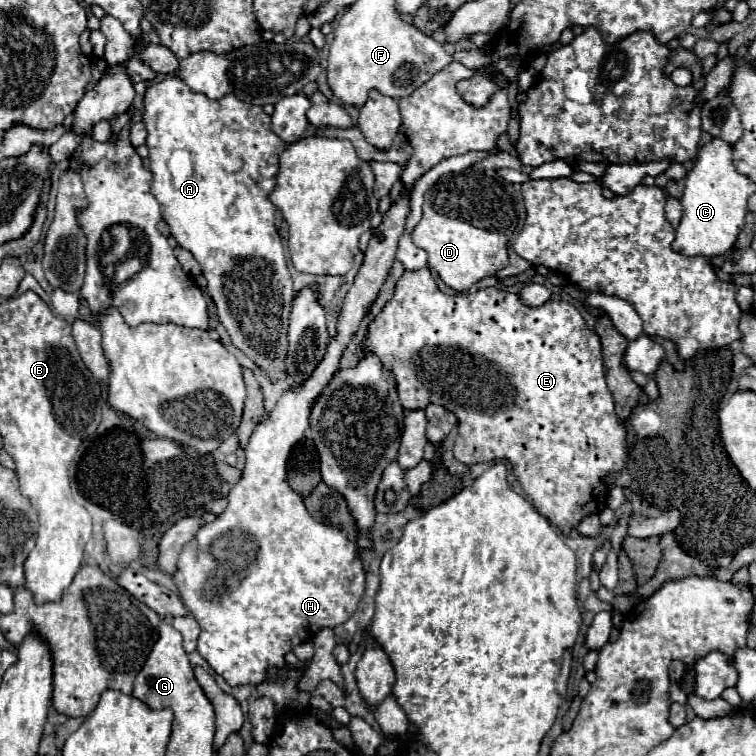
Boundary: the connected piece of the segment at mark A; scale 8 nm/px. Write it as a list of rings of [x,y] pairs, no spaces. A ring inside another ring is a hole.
[[[167,76],[155,84],[151,84],[145,90],[145,98],[143,98],[143,124],[147,128],[147,140],[145,144],[149,146],[149,168],[153,172],[153,184],[151,184],[151,192],[155,194],[155,198],[161,204],[163,210],[163,220],[167,222],[171,234],[177,238],[179,246],[183,246],[185,250],[189,250],[195,260],[199,262],[203,276],[207,278],[207,290],[217,306],[217,316],[219,322],[225,326],[225,330],[231,336],[233,346],[237,346],[241,352],[245,352],[249,358],[253,358],[271,380],[277,380],[281,376],[287,376],[283,366],[285,366],[285,356],[287,356],[287,326],[289,326],[289,312],[291,312],[291,302],[293,302],[293,288],[291,288],[291,274],[287,270],[285,264],[285,252],[283,252],[283,244],[281,238],[275,230],[275,206],[269,200],[269,192],[275,186],[275,174],[279,170],[279,154],[285,150],[285,142],[271,130],[271,116],[265,114],[259,106],[247,104],[237,100],[233,94],[223,96],[221,100],[211,100],[205,94],[197,94],[191,92],[189,86],[179,80],[177,76]]]

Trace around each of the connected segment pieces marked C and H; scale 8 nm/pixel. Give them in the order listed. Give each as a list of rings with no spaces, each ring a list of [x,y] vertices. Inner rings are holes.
[[[713,138],[707,142],[697,158],[691,172],[687,172],[683,190],[683,218],[675,230],[675,240],[671,248],[685,256],[721,256],[733,248],[739,232],[745,224],[747,200],[755,192],[755,182],[737,172],[733,166],[733,152],[727,142]]]
[[[403,188],[397,200],[391,204],[391,208],[385,212],[383,222],[375,228],[375,234],[365,250],[365,260],[355,276],[351,290],[345,296],[339,314],[337,336],[327,346],[323,362],[315,368],[315,374],[307,382],[303,382],[303,386],[291,386],[281,396],[275,410],[271,410],[271,414],[257,424],[245,448],[243,478],[231,488],[227,496],[229,500],[227,510],[215,522],[205,524],[179,556],[179,570],[173,576],[173,582],[177,584],[183,596],[183,604],[201,626],[197,652],[231,686],[261,684],[263,680],[267,680],[267,668],[283,666],[285,654],[291,652],[295,644],[313,640],[321,628],[333,628],[351,618],[351,614],[357,608],[357,602],[365,592],[365,572],[357,556],[355,542],[351,542],[339,528],[321,524],[311,518],[311,514],[305,510],[303,498],[297,492],[293,492],[287,484],[287,458],[293,444],[299,438],[303,438],[305,430],[309,428],[311,404],[339,368],[343,350],[351,342],[359,322],[367,314],[373,300],[377,298],[379,288],[387,280],[387,274],[395,260],[397,242],[405,232],[405,222],[411,212],[409,198],[411,190]]]

